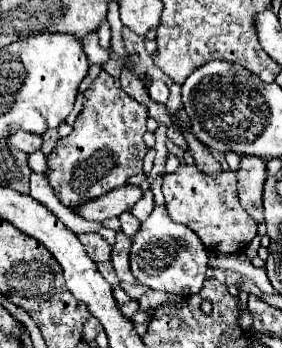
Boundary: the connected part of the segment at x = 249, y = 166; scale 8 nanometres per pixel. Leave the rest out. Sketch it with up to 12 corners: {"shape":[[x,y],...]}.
{"shape":[[242,156],[238,176],[240,204],[264,222],[266,162]]}

